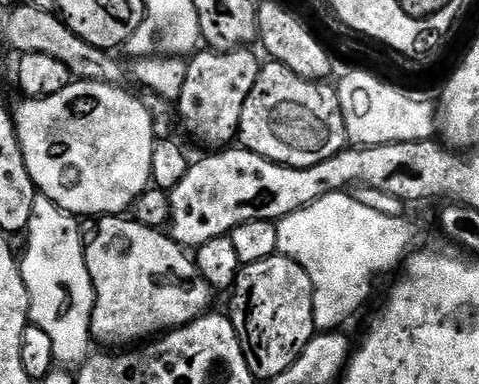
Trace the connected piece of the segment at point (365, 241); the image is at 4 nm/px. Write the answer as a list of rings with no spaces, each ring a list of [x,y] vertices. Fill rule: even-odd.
[[[338,192],[335,194],[328,194],[327,196],[323,196],[319,200],[315,200],[311,205],[304,206],[301,210],[296,210],[295,212],[291,212],[285,218],[281,219],[280,222],[277,223],[277,253],[278,254],[286,254],[288,258],[291,260],[295,260],[295,264],[299,264],[303,268],[303,272],[307,272],[307,276],[311,276],[311,284],[313,285],[313,296],[314,299],[321,300],[321,297],[324,296],[325,290],[321,287],[321,269],[326,266],[329,269],[329,274],[333,278],[337,278],[333,282],[333,290],[329,290],[325,294],[326,302],[325,302],[325,310],[321,307],[321,304],[314,305],[313,315],[315,316],[315,324],[318,328],[341,328],[345,321],[348,320],[352,314],[357,314],[361,309],[365,306],[365,301],[369,298],[369,293],[373,290],[373,281],[376,280],[377,277],[380,276],[384,270],[393,270],[396,271],[398,267],[404,263],[405,259],[409,257],[411,251],[418,245],[417,242],[417,230],[412,226],[411,223],[408,222],[405,218],[400,218],[397,214],[384,214],[381,210],[376,210],[373,206],[368,206],[365,202],[360,202],[357,198],[352,198],[352,193],[349,192]]]

